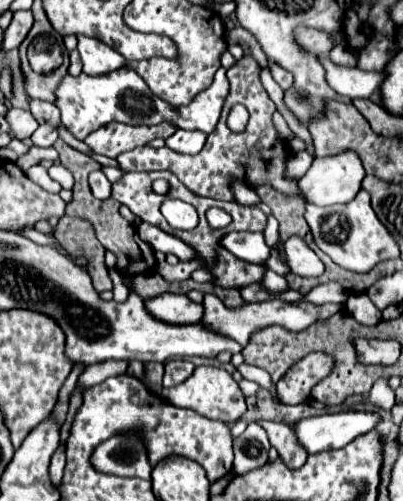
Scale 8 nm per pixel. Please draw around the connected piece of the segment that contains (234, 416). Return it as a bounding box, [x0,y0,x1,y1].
[161,366,247,424]

